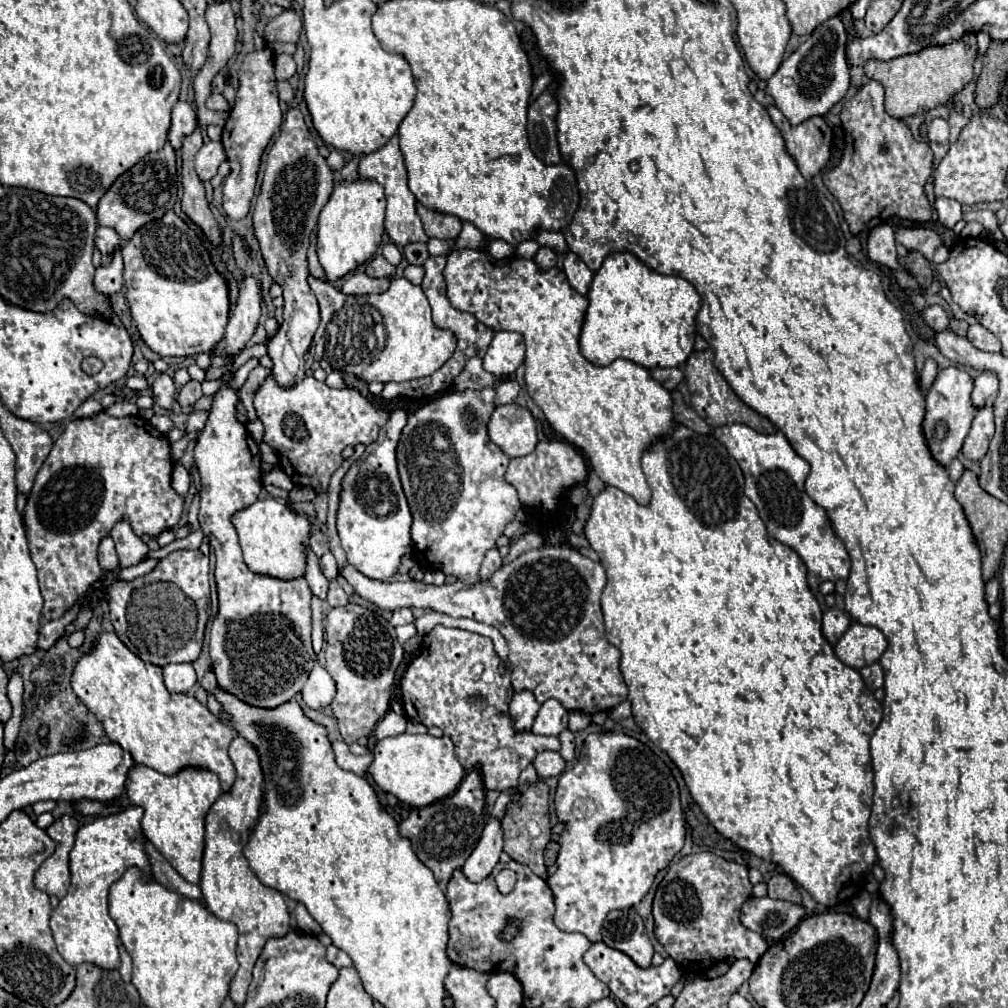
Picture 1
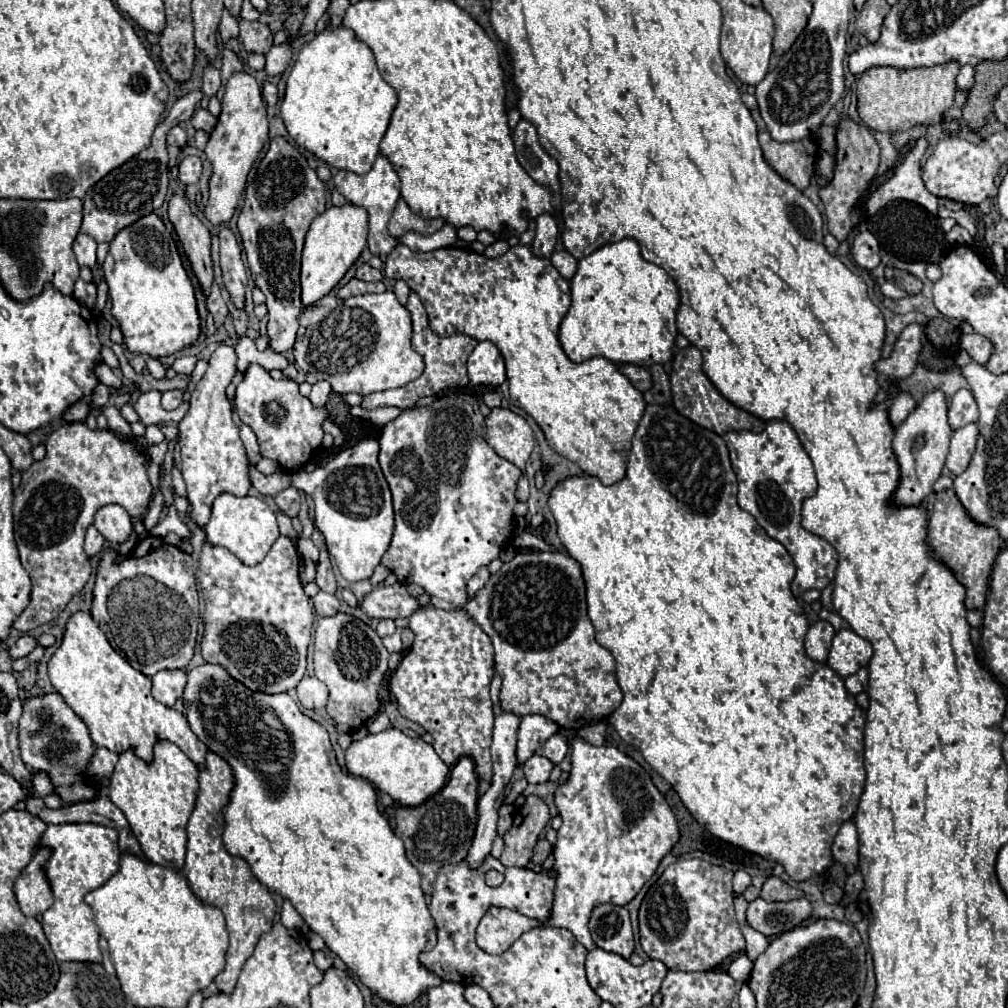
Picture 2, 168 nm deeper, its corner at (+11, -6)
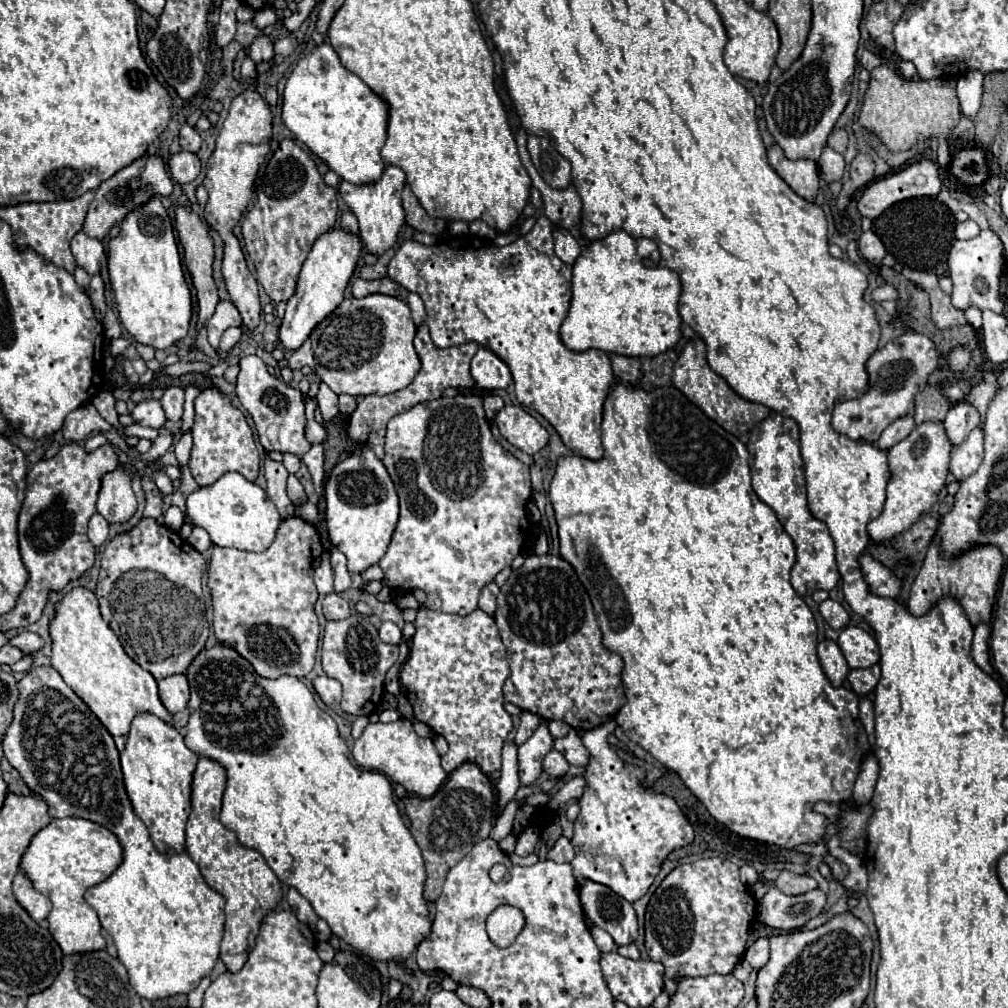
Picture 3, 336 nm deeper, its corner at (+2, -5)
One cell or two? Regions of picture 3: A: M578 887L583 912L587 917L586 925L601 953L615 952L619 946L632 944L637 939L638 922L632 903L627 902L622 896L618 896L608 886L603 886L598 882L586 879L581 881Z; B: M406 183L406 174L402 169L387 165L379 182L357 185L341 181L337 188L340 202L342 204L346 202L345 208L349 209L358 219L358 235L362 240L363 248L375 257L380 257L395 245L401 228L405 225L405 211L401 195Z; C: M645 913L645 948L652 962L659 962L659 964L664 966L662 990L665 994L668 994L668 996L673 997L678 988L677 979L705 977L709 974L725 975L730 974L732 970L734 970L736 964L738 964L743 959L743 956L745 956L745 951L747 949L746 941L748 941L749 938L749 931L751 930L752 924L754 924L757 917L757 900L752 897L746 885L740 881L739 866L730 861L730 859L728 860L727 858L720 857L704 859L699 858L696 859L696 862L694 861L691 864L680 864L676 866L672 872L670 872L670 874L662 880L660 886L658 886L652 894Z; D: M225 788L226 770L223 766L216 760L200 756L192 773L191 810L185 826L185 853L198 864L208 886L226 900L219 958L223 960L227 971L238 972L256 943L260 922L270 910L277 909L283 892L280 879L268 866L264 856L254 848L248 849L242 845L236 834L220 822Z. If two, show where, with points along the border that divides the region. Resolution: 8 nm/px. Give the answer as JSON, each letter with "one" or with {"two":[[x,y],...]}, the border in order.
{"A":{"two":[[587,919],[594,925],[601,927],[618,946]]},"B":"one","C":"one","D":"one"}

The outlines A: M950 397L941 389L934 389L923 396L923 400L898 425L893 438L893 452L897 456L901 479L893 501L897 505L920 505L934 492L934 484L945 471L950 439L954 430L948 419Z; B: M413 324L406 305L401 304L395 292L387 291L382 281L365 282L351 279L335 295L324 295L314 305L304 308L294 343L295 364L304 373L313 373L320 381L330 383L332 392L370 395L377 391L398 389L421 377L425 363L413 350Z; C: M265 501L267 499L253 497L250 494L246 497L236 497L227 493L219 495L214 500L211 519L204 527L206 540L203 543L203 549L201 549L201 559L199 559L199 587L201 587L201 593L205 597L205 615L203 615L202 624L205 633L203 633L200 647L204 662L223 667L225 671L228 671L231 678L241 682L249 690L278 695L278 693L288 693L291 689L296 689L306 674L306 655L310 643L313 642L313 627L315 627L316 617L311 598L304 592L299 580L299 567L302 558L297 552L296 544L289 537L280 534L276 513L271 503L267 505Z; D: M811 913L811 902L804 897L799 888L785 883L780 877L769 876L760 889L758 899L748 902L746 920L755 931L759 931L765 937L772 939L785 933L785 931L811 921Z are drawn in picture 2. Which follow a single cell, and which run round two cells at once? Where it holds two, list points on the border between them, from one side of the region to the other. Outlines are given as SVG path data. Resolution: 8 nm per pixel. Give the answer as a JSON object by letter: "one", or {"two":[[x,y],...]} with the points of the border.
{"A":"one","B":{"two":[[385,290],[378,293],[366,292],[356,294],[347,298],[336,296]]},"C":{"two":[[280,534],[265,557],[254,565],[245,565],[228,548],[206,540]]},"D":{"two":[[760,895],[762,898],[770,901],[785,901],[803,896]]}}

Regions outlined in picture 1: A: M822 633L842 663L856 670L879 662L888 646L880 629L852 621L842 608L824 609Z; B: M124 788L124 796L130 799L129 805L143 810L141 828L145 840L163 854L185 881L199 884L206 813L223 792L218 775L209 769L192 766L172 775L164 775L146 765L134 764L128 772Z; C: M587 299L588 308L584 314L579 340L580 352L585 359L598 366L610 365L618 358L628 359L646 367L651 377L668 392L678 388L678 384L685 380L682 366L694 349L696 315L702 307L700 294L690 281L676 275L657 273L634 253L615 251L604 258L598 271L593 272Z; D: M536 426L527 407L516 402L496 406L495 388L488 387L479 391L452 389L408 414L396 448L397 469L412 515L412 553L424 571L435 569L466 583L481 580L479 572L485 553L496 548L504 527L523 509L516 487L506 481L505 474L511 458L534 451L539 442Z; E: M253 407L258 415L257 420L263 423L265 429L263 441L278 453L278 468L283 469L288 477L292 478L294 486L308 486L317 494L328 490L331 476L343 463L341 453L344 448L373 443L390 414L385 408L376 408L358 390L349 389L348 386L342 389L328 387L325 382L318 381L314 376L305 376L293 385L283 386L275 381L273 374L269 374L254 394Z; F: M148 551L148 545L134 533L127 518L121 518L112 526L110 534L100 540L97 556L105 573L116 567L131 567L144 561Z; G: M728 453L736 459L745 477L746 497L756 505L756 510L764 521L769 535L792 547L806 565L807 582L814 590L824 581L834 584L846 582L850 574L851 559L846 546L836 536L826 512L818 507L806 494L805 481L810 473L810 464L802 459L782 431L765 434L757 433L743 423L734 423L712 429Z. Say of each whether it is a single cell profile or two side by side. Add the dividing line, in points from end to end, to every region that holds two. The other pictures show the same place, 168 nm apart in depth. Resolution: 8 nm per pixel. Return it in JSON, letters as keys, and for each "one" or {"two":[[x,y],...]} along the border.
{"A":{"two":[[852,621],[842,634],[834,646]]},"B":"one","C":{"two":[[681,368],[652,367],[649,370]]},"D":{"two":[[497,406],[489,418],[487,435],[510,458]]},"E":"one","F":{"two":[[109,534],[114,543],[119,566]]},"G":"one"}

